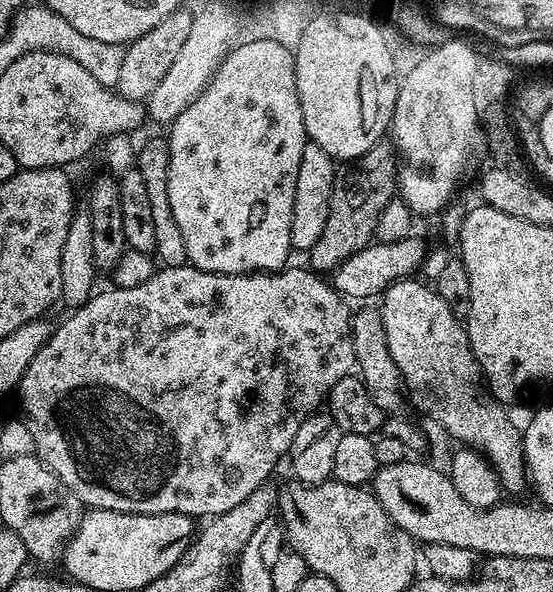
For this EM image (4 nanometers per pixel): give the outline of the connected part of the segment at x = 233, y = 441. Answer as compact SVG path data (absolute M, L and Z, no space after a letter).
M187 263L180 267L159 268L152 275L152 279L148 279L148 283L140 283L140 287L124 287L123 289L109 287L110 289L104 290L103 293L101 291L95 292L83 305L77 306L71 312L74 313L71 317L64 318L59 325L56 325L50 337L42 345L42 349L36 351L32 363L28 363L28 367L22 376L20 382L22 414L20 417L32 435L34 453L38 460L44 462L62 480L62 485L77 501L82 502L83 506L90 509L107 509L121 513L183 513L195 519L219 517L224 511L232 511L232 507L236 507L236 503L244 503L244 499L248 499L248 495L252 495L252 491L256 491L256 487L265 485L271 480L270 472L277 467L281 457L283 460L289 454L292 439L296 439L296 431L300 431L300 423L321 406L318 405L321 401L323 404L324 398L329 394L332 386L340 383L340 379L351 376L352 370L355 368L354 348L350 338L352 309L346 306L348 304L347 298L340 294L329 280L321 281L318 277L321 276L317 272L306 267L303 269L287 267L278 270L277 273L206 273L202 269L197 269L194 265Z

